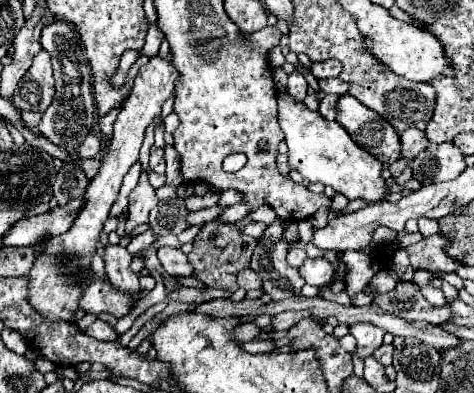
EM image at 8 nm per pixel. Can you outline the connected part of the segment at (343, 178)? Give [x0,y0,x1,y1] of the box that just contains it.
[277,93,389,203]

